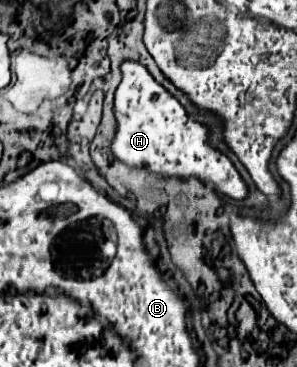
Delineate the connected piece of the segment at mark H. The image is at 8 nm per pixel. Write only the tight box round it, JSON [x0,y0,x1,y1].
[111,61,247,199]

